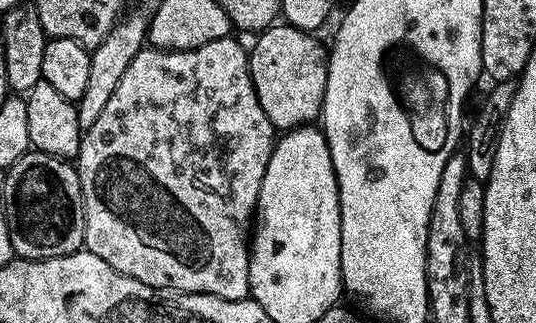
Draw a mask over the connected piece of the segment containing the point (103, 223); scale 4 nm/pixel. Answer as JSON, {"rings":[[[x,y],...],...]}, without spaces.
{"rings":[[[234,37],[208,41],[208,45],[200,45],[200,49],[187,51],[143,49],[136,53],[136,57],[132,57],[132,65],[128,65],[124,77],[120,77],[120,85],[116,85],[112,98],[109,99],[108,105],[104,105],[100,117],[96,117],[96,121],[92,121],[92,125],[85,128],[82,144],[76,156],[84,205],[85,250],[96,253],[96,257],[108,261],[112,269],[128,277],[136,277],[136,281],[144,281],[144,285],[152,285],[165,291],[215,295],[228,301],[247,298],[250,295],[252,224],[256,219],[264,169],[268,169],[268,161],[274,152],[275,142],[276,128],[272,121],[268,121],[268,113],[260,109],[260,97],[256,97],[256,89],[252,85],[247,48],[245,46],[242,48]]]}

